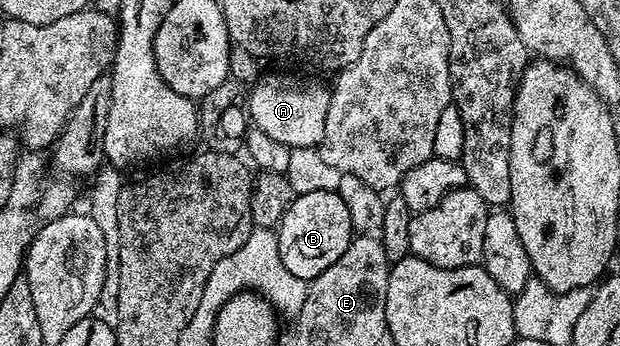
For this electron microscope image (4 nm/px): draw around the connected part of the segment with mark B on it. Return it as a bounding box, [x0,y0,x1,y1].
[276,190,355,282]

